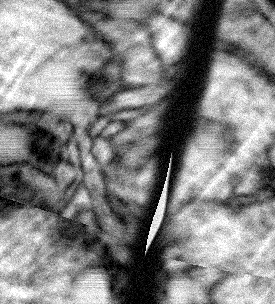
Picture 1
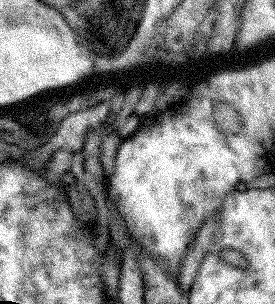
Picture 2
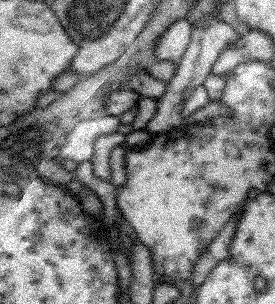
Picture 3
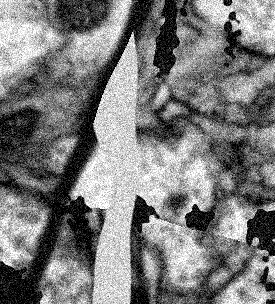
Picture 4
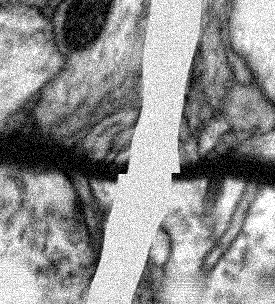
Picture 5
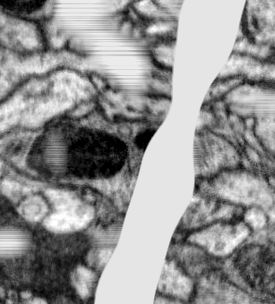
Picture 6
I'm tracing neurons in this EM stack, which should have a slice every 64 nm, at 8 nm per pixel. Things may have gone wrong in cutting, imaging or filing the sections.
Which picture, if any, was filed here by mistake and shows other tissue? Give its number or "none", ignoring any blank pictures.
6

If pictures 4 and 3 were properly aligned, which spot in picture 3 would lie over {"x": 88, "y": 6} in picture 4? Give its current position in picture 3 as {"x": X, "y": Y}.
{"x": 96, "y": 18}

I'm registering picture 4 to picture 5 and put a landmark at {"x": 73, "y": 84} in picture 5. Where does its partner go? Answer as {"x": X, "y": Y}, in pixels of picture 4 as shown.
{"x": 75, "y": 58}

